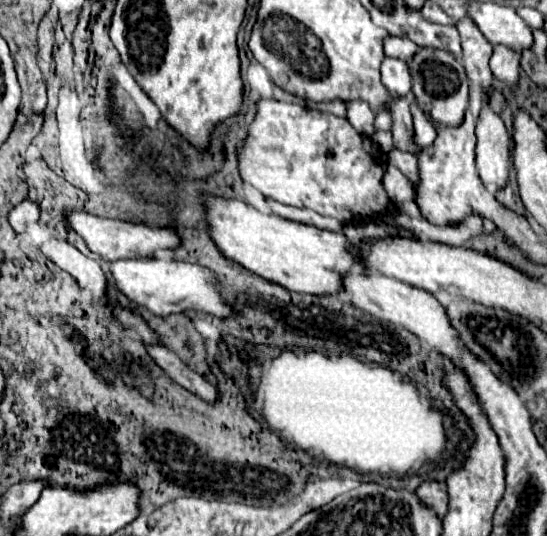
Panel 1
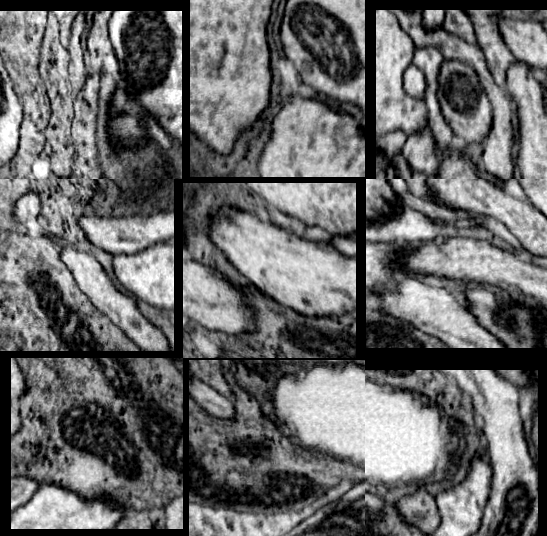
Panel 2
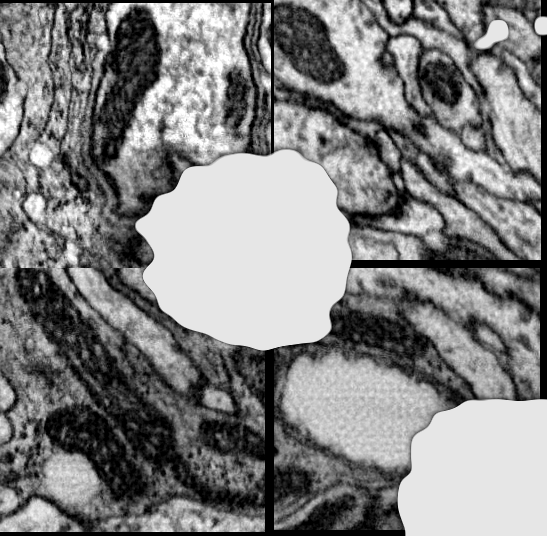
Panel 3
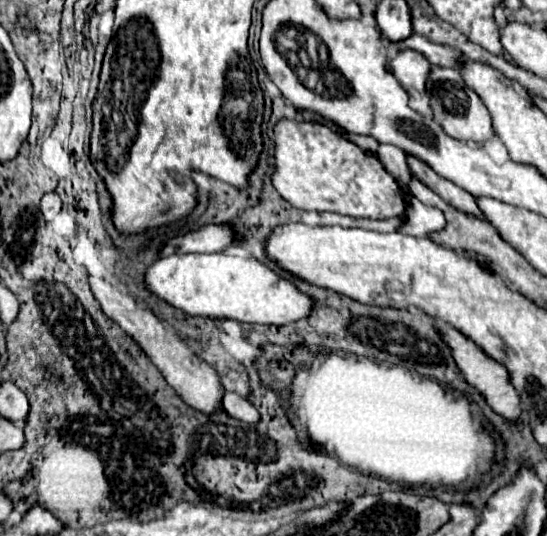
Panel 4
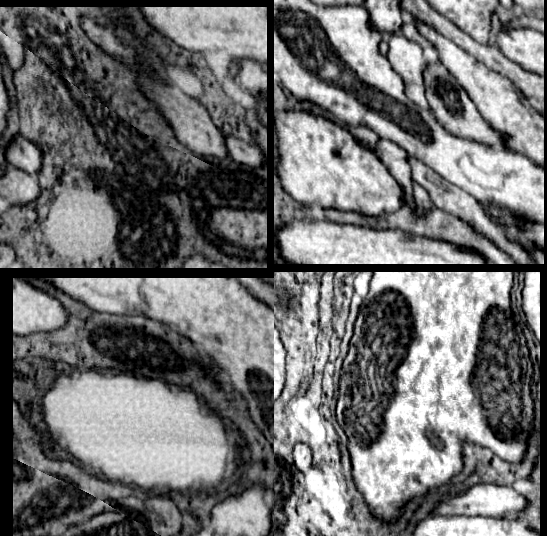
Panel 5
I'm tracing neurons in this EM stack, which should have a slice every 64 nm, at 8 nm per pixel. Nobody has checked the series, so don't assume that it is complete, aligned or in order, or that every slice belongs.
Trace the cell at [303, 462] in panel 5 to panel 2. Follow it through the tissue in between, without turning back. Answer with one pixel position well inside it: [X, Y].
[28, 208]

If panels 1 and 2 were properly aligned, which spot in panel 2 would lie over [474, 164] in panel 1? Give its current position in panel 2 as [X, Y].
[485, 174]

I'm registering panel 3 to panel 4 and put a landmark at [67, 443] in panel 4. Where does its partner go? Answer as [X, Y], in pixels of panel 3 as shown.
[64, 440]

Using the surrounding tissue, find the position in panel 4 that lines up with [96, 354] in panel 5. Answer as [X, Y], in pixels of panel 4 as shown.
[366, 346]

